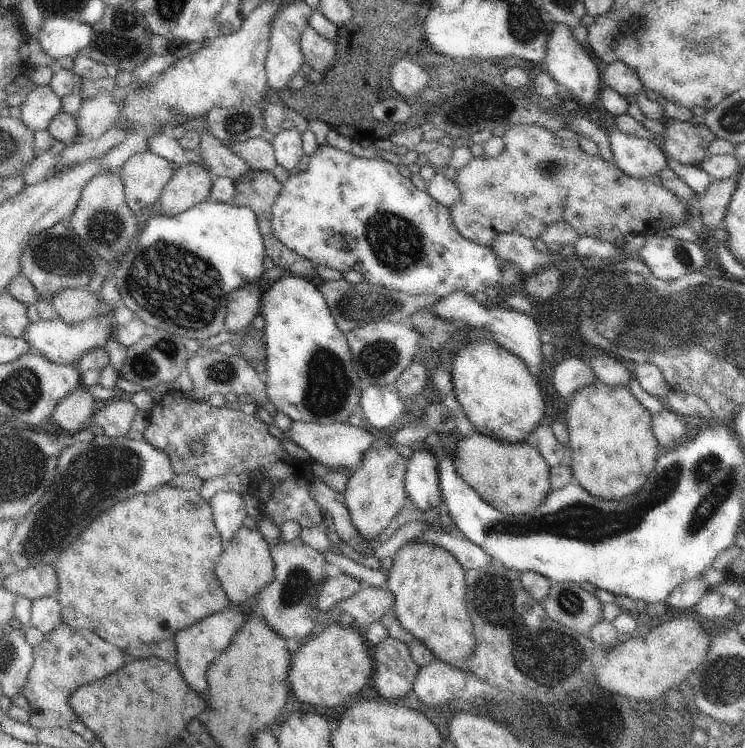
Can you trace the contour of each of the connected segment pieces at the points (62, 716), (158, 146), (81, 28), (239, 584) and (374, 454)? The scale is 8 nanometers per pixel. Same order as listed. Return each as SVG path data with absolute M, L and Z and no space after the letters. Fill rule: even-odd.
M62 622L52 632L44 635L43 641L33 647L34 662L27 676L23 694L30 704L28 724L37 729L66 728L78 720L77 714L70 708L69 698L80 687L106 678L112 672L124 666L124 654L114 644L104 642L90 630L74 630Z
M166 130L153 134L147 140L147 150L171 160L178 166L182 166L188 161L196 161L200 163L202 160L198 150L185 151L179 145L179 140L175 139L170 132Z
M49 18L42 21L37 35L42 52L51 58L75 58L89 46L91 28L74 19Z
M244 525L237 530L232 540L225 544L216 562L215 573L229 602L239 605L252 596L258 597L258 592L272 582L275 562L271 557L270 549L268 542L257 528L250 529Z
M382 441L378 446L371 446L364 453L361 462L347 480L346 490L342 495L357 533L370 542L390 524L390 520L405 505L408 498L404 484L407 460L390 441Z

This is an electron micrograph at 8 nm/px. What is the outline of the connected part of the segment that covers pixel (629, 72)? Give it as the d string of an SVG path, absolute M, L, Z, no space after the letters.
M622 61L610 63L602 74L603 86L618 92L623 97L636 96L643 90L643 82L638 73Z

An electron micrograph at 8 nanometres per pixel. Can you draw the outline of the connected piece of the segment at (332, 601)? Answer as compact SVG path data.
M342 573L336 577L329 577L321 586L316 611L326 612L334 608L339 602L356 594L360 588L361 582L352 575Z

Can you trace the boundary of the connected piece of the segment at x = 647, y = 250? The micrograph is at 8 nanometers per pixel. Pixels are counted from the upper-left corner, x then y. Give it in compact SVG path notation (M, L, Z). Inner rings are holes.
M658 233L646 237L646 243L638 250L636 258L663 281L699 271L708 261L697 243L662 237Z

